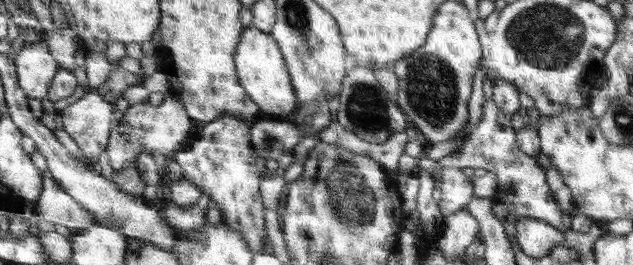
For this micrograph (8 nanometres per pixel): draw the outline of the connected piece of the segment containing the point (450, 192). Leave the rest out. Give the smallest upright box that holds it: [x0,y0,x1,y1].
[437,168,475,219]

